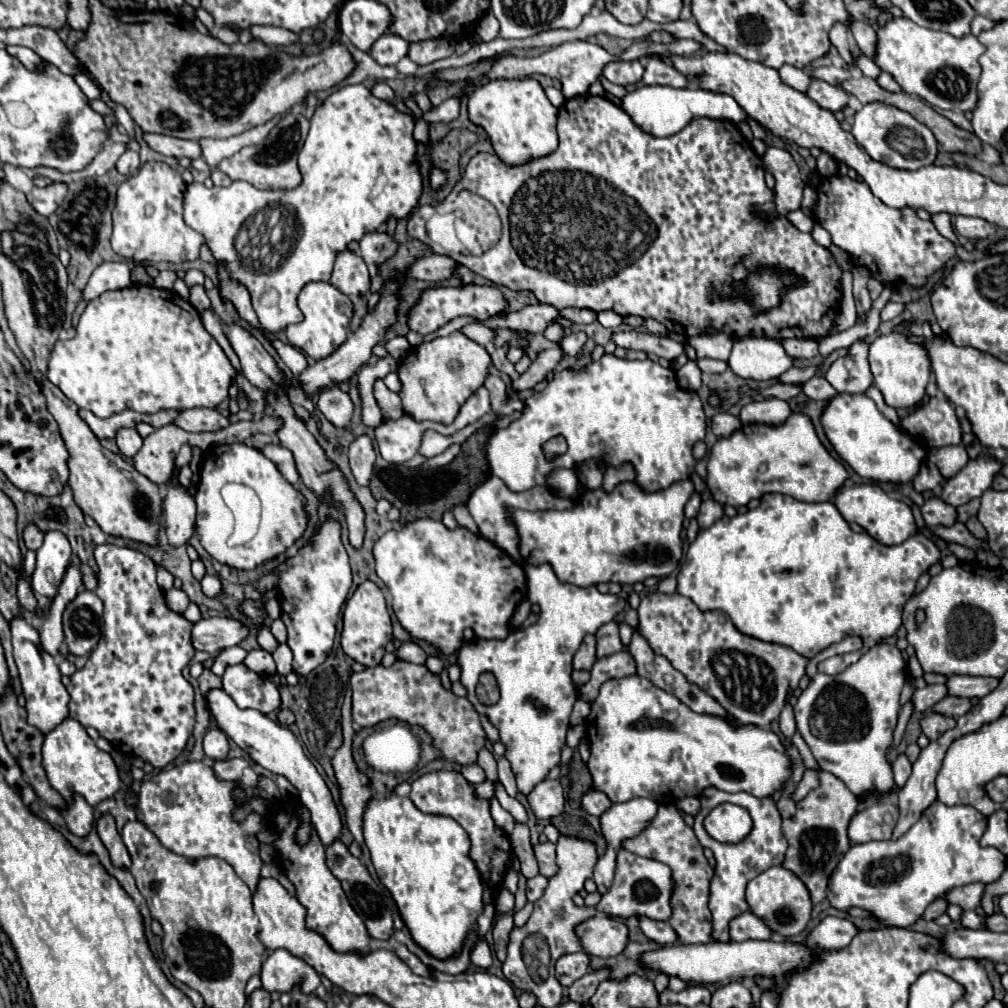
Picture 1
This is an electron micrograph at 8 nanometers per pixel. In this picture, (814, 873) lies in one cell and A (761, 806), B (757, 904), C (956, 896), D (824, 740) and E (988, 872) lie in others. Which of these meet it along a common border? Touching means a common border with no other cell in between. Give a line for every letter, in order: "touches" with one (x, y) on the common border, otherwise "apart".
A: touches (786, 841)
B: touches (801, 881)
C: apart
D: touches (823, 768)
E: touches (833, 869)

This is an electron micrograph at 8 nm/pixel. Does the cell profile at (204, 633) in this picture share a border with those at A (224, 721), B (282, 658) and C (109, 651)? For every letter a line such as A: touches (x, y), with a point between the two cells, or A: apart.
A: apart
B: apart
C: touches (191, 640)

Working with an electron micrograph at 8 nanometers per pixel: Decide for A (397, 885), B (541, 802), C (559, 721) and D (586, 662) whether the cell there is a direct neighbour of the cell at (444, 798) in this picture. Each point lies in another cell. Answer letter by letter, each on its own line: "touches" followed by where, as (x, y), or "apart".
A: touches (468, 838)
B: apart
C: apart
D: apart

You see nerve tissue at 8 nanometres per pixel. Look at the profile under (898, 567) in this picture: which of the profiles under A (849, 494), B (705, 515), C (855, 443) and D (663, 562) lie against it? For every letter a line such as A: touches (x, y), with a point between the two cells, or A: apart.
A: touches (889, 545)
B: touches (713, 522)
C: apart
D: touches (679, 564)

